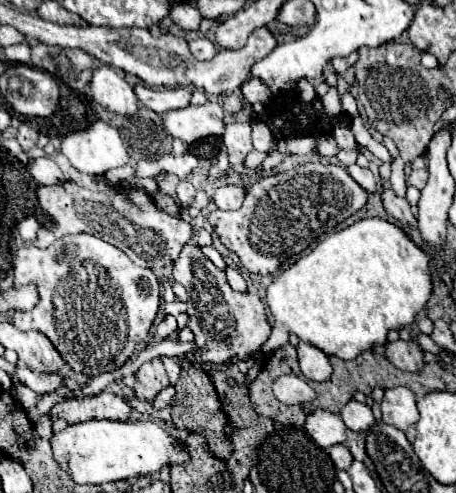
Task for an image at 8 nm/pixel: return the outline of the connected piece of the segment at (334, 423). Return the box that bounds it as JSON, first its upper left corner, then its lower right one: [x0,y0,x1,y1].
[305,409,347,447]

